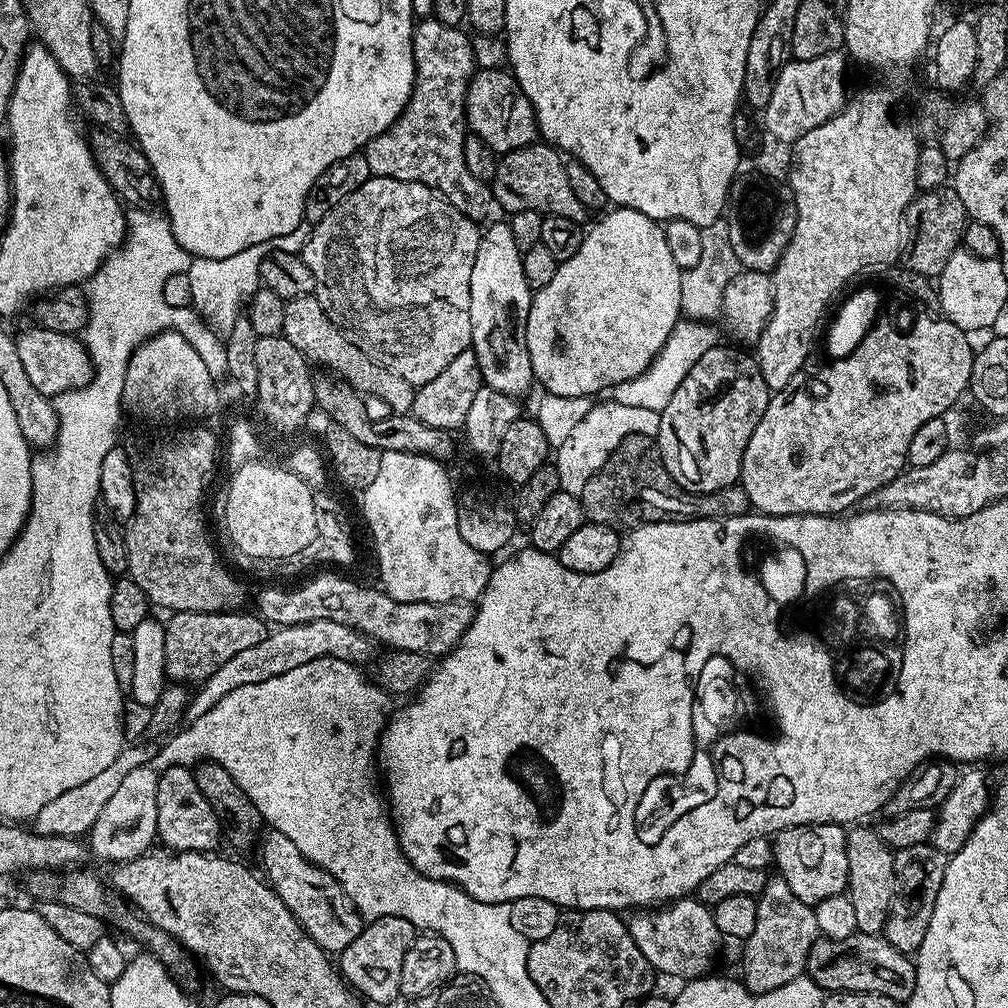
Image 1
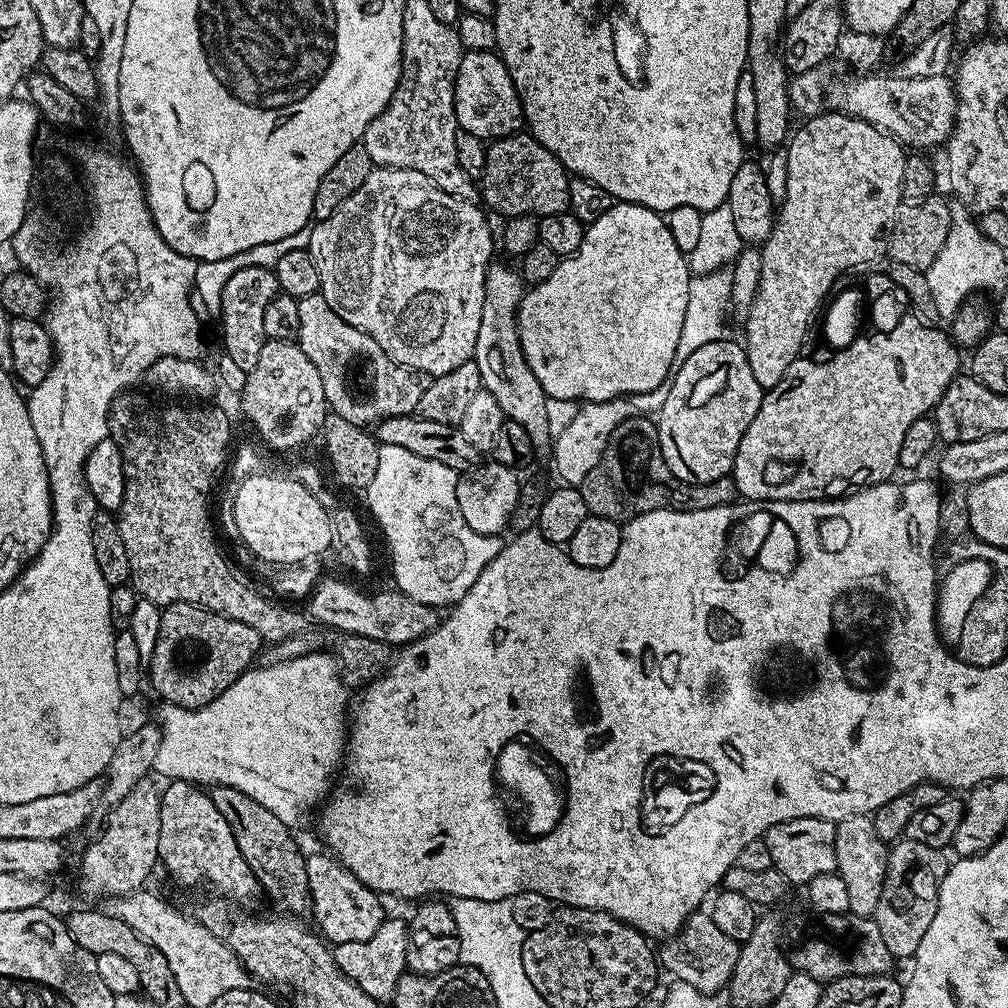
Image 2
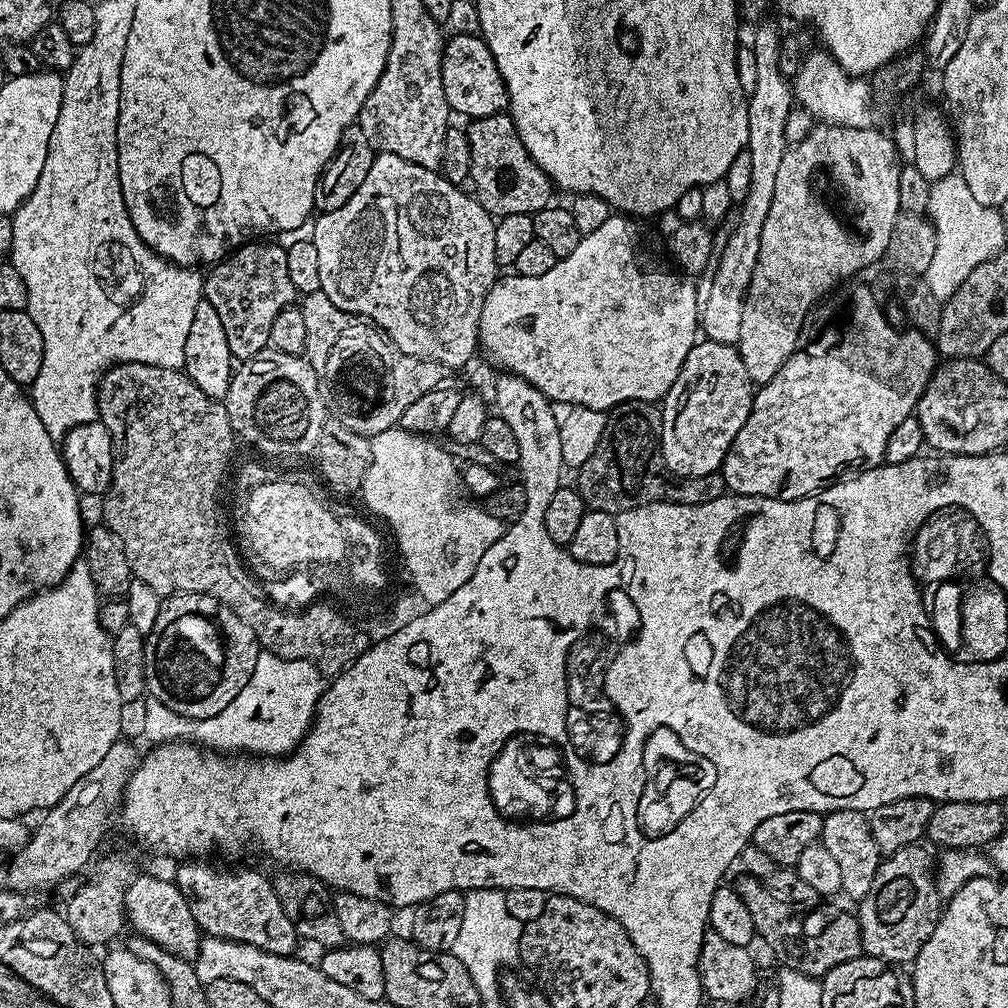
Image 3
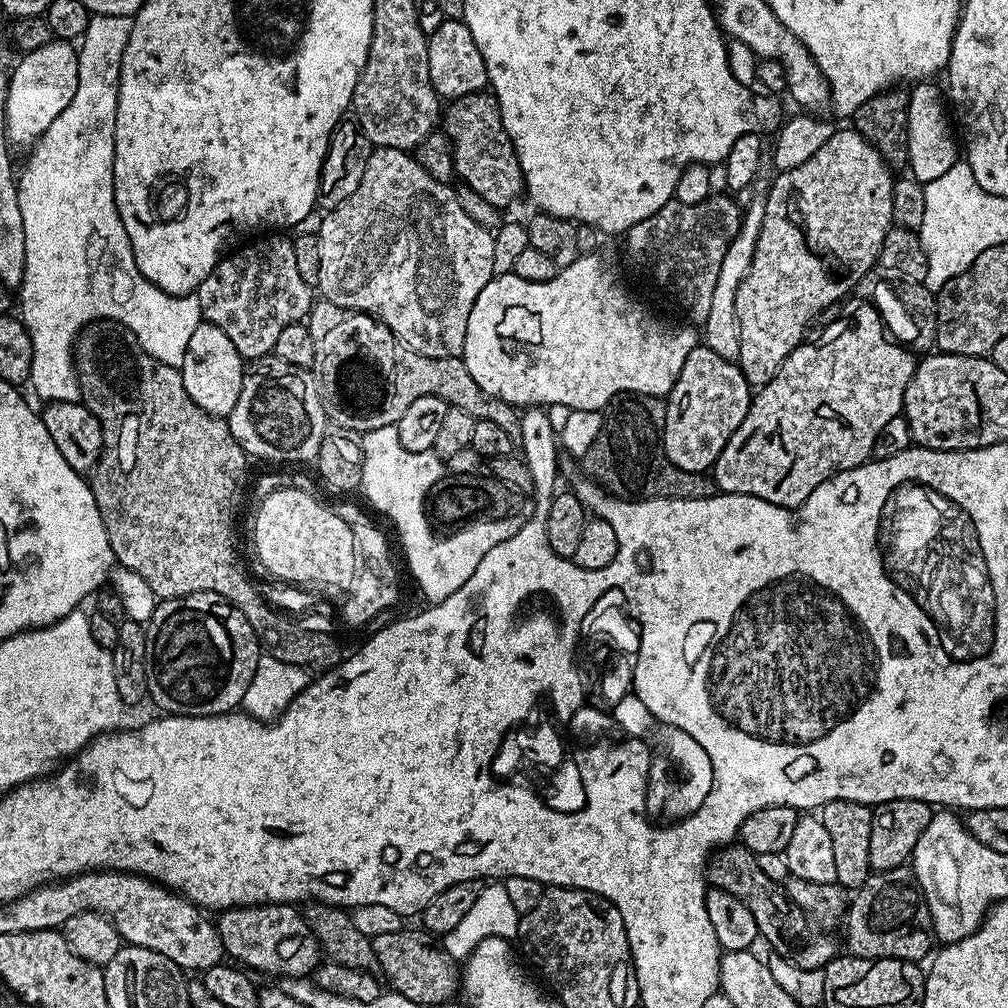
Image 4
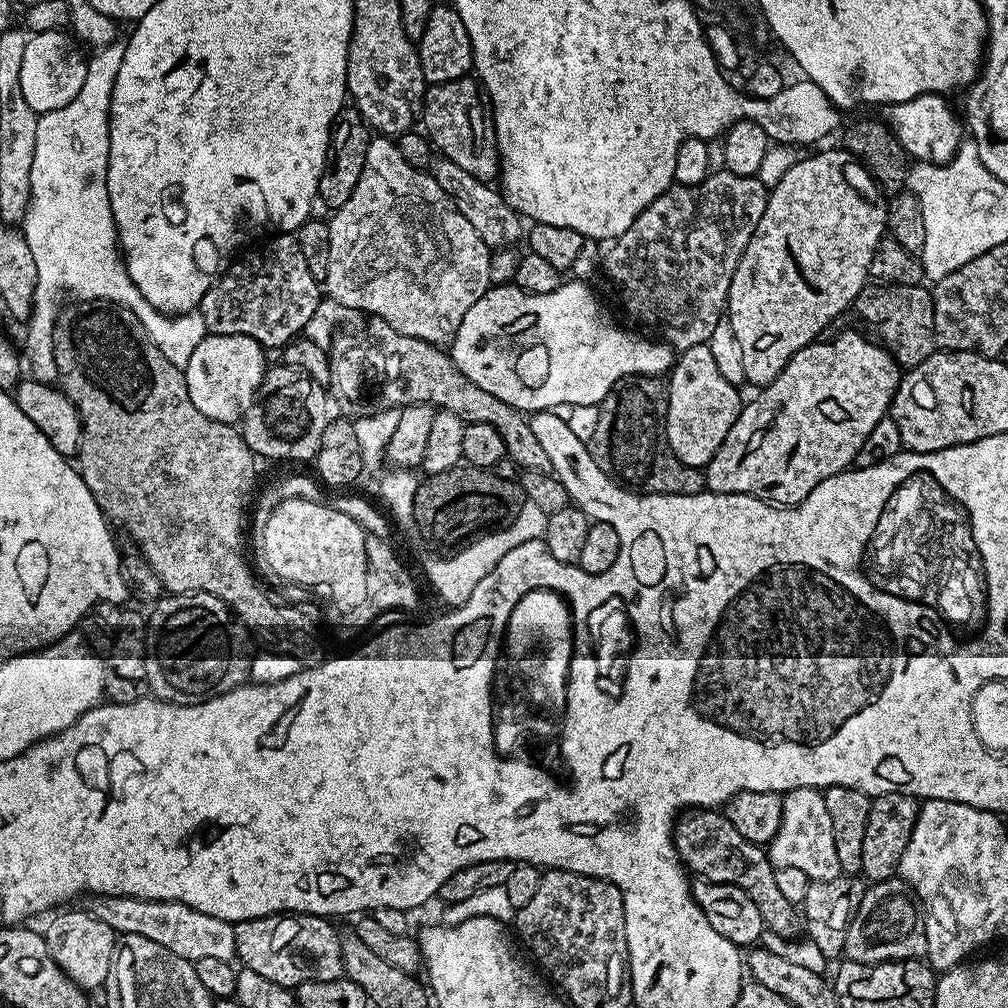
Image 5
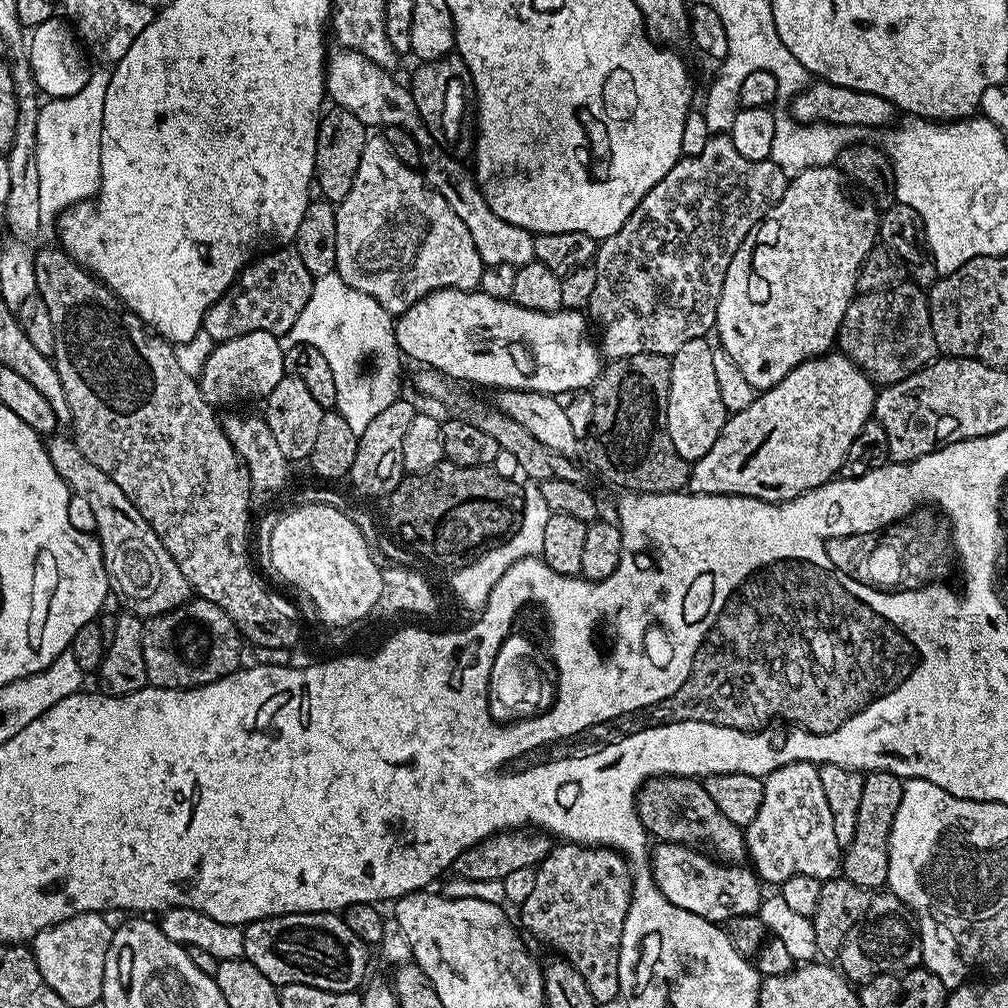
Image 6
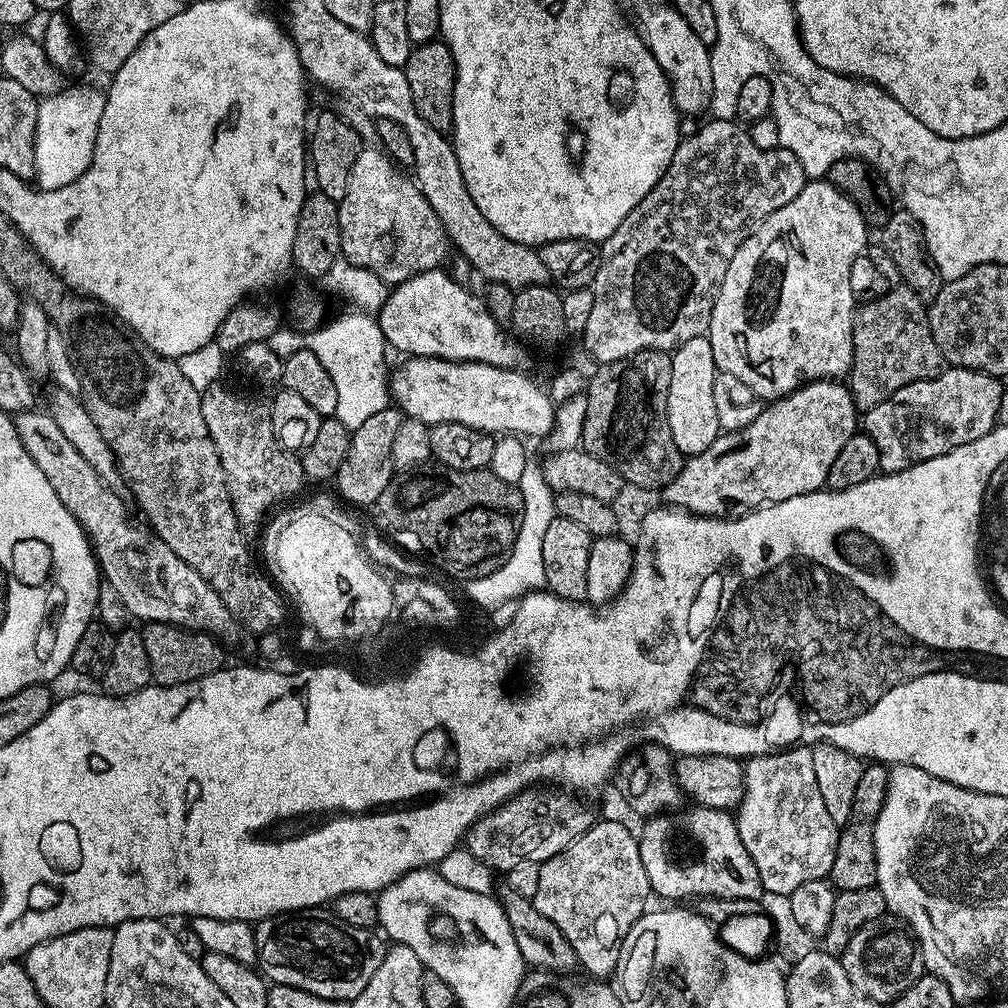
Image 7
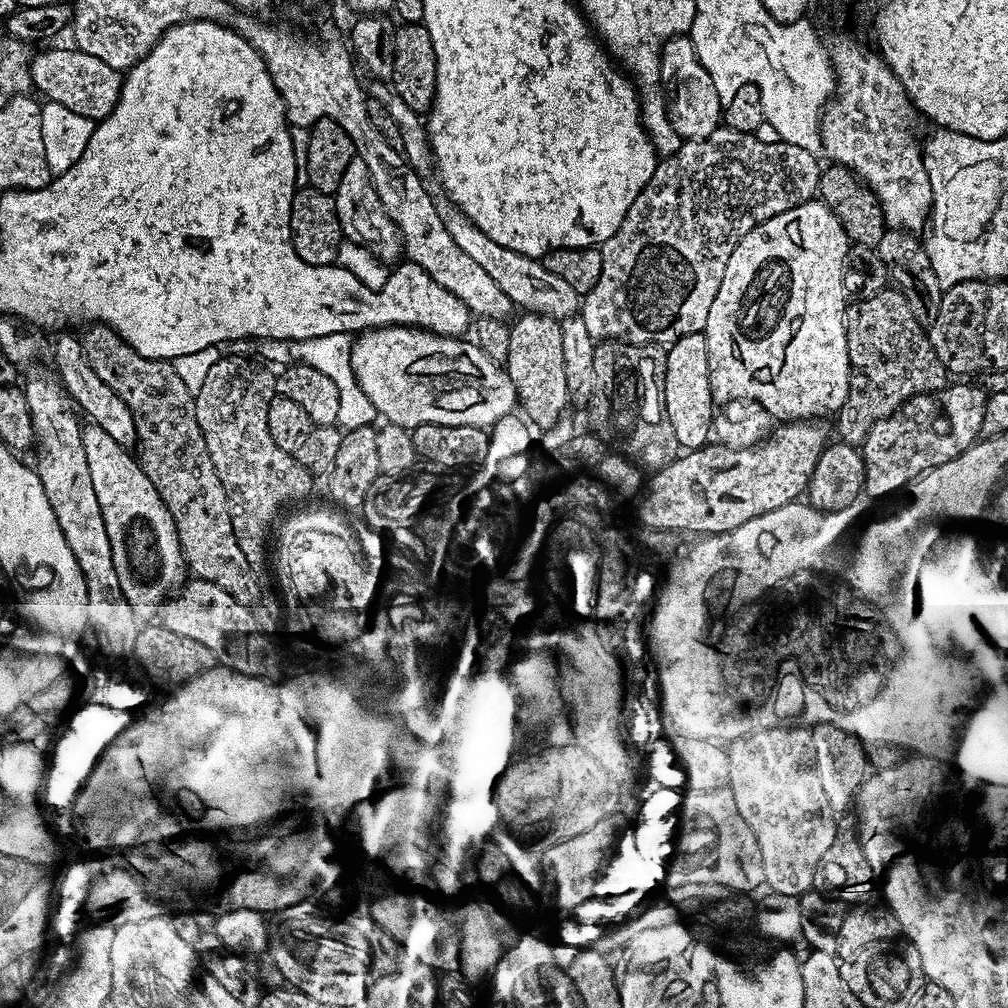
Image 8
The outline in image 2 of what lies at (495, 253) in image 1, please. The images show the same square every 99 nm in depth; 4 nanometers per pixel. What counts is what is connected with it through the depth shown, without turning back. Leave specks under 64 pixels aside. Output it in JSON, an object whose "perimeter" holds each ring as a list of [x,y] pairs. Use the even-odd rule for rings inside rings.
{"perimeter":[[[498,262],[489,264],[484,282],[482,323],[478,325],[478,342],[476,343],[474,359],[480,371],[481,385],[487,392],[494,394],[494,399],[498,401],[498,406],[502,406],[505,417],[518,422],[518,426],[522,426],[522,430],[526,430],[533,449],[540,450],[540,448],[544,447],[547,449],[553,443],[554,438],[550,434],[550,422],[546,415],[548,395],[542,390],[538,378],[534,378],[534,370],[530,370],[530,366],[522,354],[520,331],[516,326],[516,313],[520,311],[520,302],[524,299],[525,291],[526,285],[521,280],[520,273],[515,267],[507,268],[506,265],[498,264]]]}

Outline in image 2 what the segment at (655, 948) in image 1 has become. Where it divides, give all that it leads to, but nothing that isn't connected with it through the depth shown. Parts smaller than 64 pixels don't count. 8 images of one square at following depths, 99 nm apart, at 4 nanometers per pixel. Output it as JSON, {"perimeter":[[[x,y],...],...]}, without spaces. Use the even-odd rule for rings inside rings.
{"perimeter":[[[697,910],[689,920],[680,927],[674,936],[667,937],[658,948],[658,960],[666,971],[681,984],[694,986],[699,992],[719,993],[727,989],[732,979],[734,966],[738,966],[740,944],[734,938],[722,934],[714,926],[714,918],[707,911]]]}

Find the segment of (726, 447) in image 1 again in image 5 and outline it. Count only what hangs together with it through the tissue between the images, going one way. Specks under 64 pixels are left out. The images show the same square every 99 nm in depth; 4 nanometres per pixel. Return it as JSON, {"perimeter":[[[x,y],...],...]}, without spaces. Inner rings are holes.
{"perimeter":[[[707,344],[685,348],[675,357],[666,387],[666,434],[670,450],[674,450],[679,460],[686,462],[686,466],[703,470],[708,467],[718,446],[722,446],[726,434],[730,434],[730,426],[734,426],[738,418],[742,407],[741,389],[722,378],[718,362],[714,362],[714,354],[710,354]]]}

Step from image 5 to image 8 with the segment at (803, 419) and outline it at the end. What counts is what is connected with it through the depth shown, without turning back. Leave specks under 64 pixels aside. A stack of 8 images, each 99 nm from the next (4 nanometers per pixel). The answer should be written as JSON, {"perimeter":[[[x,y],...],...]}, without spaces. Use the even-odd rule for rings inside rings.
{"perimeter":[[[815,419],[793,420],[773,427],[767,437],[759,444],[745,448],[733,446],[727,442],[709,442],[703,448],[685,451],[665,466],[651,473],[652,481],[647,481],[640,500],[640,520],[645,529],[671,534],[671,532],[700,532],[704,536],[717,536],[758,518],[770,510],[799,501],[808,491],[810,474],[818,466],[818,458],[825,444],[829,443],[830,432],[823,428],[823,423]]]}

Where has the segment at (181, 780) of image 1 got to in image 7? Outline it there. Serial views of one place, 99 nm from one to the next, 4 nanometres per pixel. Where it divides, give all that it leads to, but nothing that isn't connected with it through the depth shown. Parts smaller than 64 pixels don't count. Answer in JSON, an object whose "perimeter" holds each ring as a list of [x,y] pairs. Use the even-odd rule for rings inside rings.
{"perimeter":[[[318,907],[306,908],[298,912],[286,912],[278,916],[267,916],[253,927],[252,946],[256,948],[257,962],[255,963],[259,971],[272,984],[294,986],[318,998],[351,1002],[358,998],[358,994],[362,994],[362,990],[366,990],[366,982],[370,982],[370,978],[374,978],[374,970],[382,966],[386,940],[379,931],[350,926],[332,915],[331,911]]]}

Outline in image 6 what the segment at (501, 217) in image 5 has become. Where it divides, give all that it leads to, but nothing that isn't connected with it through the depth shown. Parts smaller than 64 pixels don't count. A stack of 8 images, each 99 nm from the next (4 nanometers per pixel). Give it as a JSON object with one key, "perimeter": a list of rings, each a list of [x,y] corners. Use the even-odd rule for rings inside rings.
{"perimeter":[[[333,47],[327,53],[324,70],[324,86],[326,96],[335,107],[350,110],[358,122],[366,126],[380,124],[379,126],[398,126],[409,132],[418,142],[420,151],[419,171],[428,184],[446,202],[450,202],[450,210],[462,218],[466,230],[470,230],[470,238],[474,240],[474,247],[478,250],[478,258],[486,266],[514,266],[521,268],[531,260],[535,260],[534,235],[520,226],[510,226],[510,222],[502,222],[490,206],[486,206],[486,198],[482,190],[476,185],[475,175],[463,168],[461,161],[448,152],[426,130],[422,118],[418,114],[418,106],[414,106],[411,91],[404,88],[392,77],[391,71],[378,67],[370,58],[358,54],[349,48]]]}

